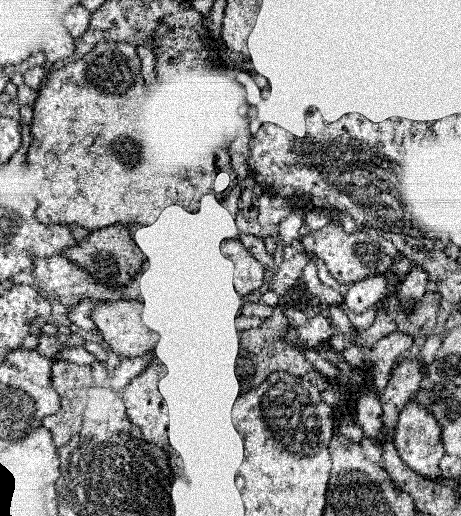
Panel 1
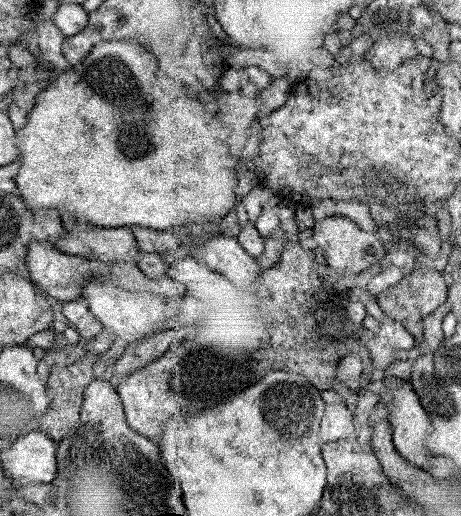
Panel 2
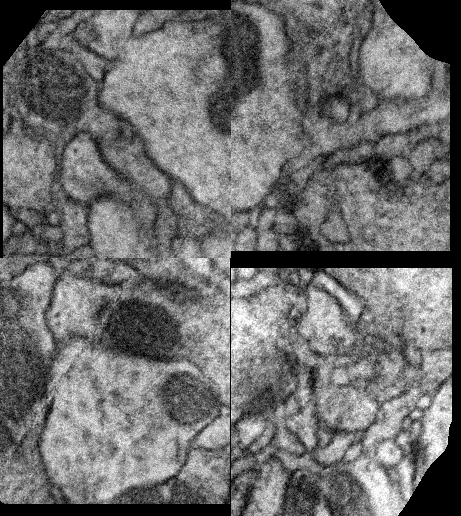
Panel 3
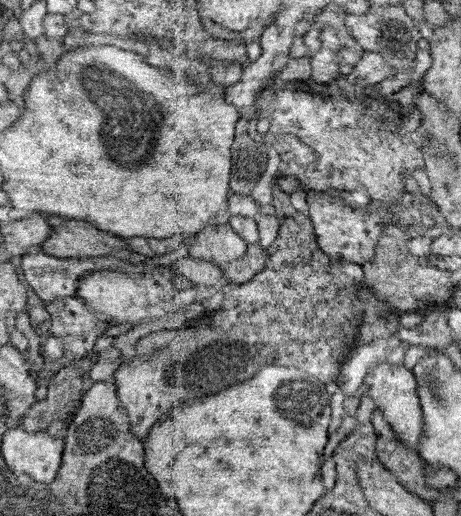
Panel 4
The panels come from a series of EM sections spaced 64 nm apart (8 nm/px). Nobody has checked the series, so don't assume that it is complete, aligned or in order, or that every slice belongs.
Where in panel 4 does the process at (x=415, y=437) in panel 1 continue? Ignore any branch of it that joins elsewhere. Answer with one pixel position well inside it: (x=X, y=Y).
(x=396, y=392)

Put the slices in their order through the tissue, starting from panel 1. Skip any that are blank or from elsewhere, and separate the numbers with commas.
1, 2, 3, 4

